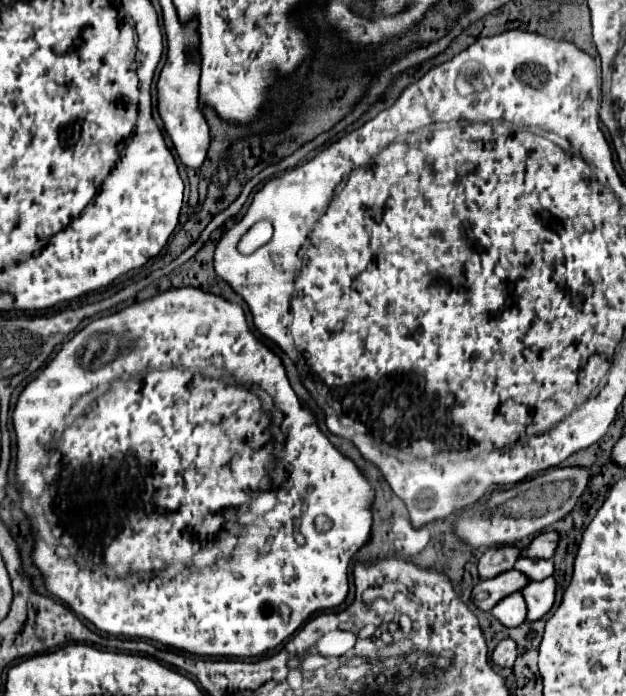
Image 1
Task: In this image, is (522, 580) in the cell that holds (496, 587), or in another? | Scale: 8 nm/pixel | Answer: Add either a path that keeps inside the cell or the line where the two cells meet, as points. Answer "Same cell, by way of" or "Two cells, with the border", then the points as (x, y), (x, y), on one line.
Same cell, by way of (509, 585)

